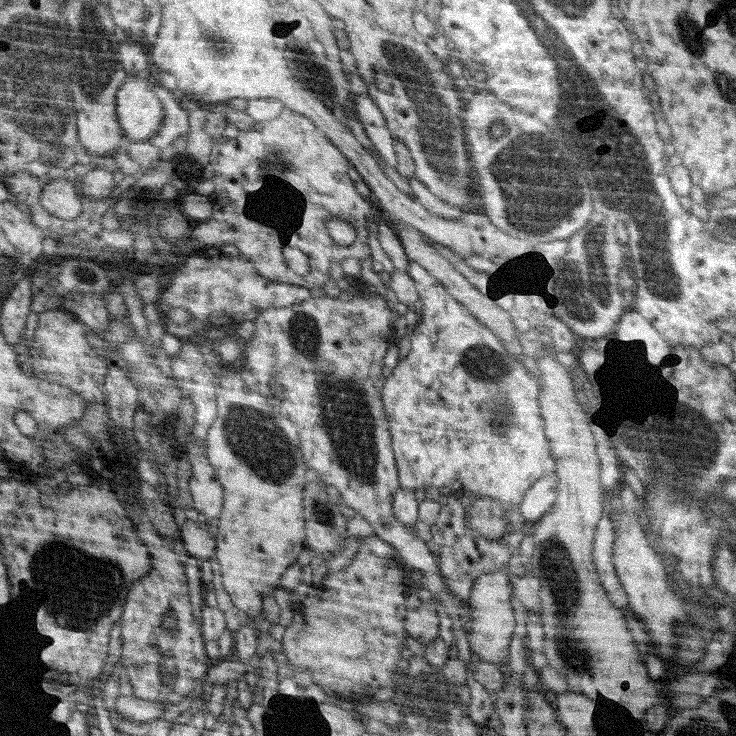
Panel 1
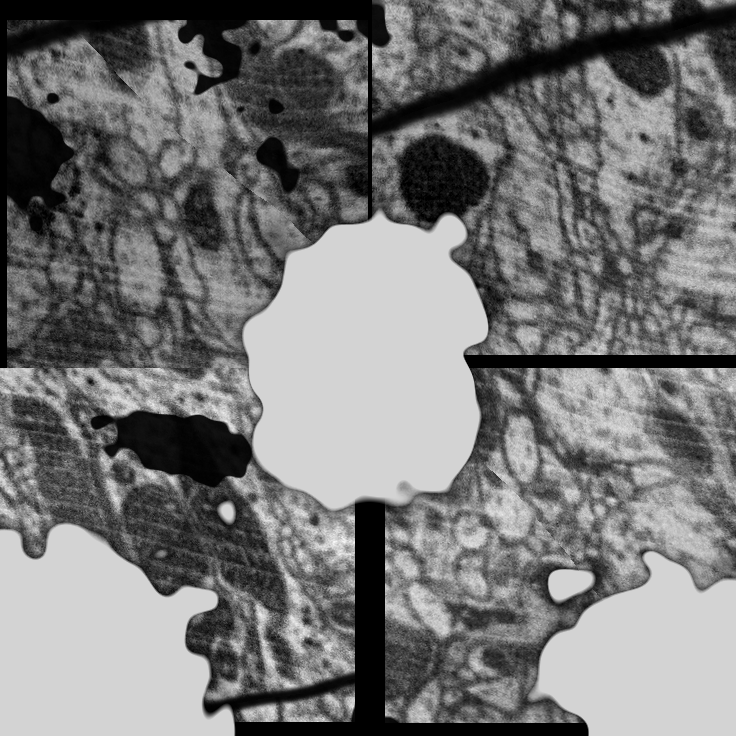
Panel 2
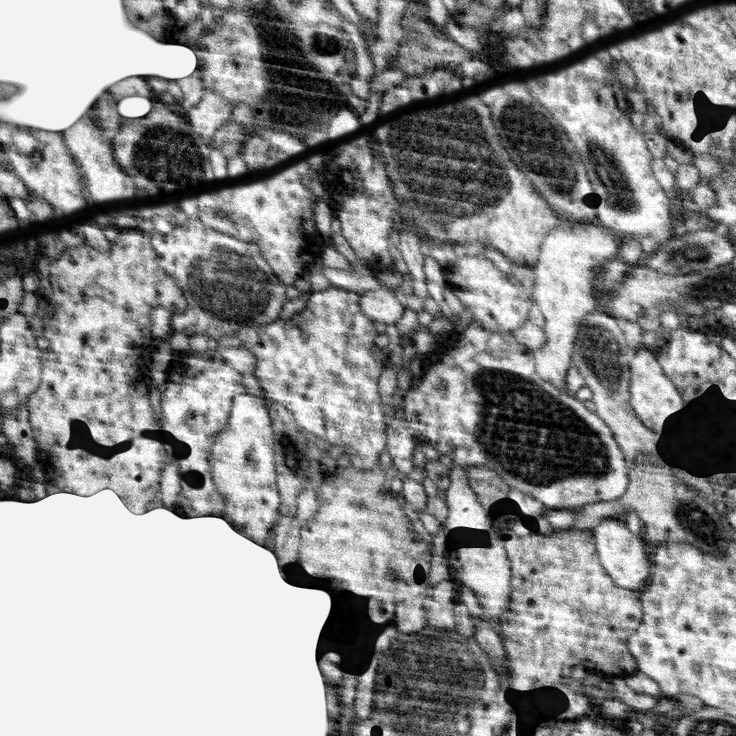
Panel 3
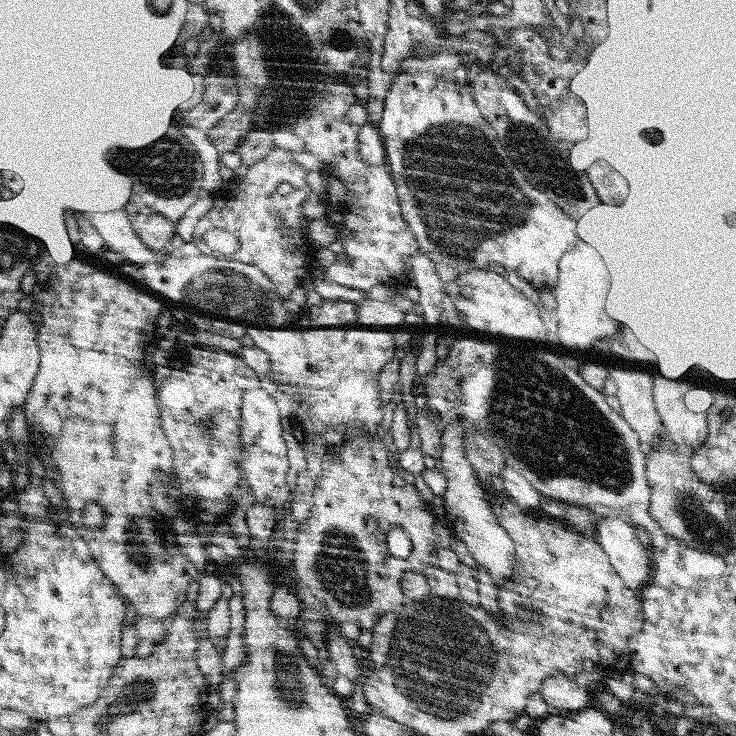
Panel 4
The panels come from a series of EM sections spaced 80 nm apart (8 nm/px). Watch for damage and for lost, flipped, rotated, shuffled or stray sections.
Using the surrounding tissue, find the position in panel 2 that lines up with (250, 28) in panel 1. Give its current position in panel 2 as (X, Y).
(623, 391)

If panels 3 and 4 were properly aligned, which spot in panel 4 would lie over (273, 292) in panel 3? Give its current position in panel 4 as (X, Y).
(272, 307)

